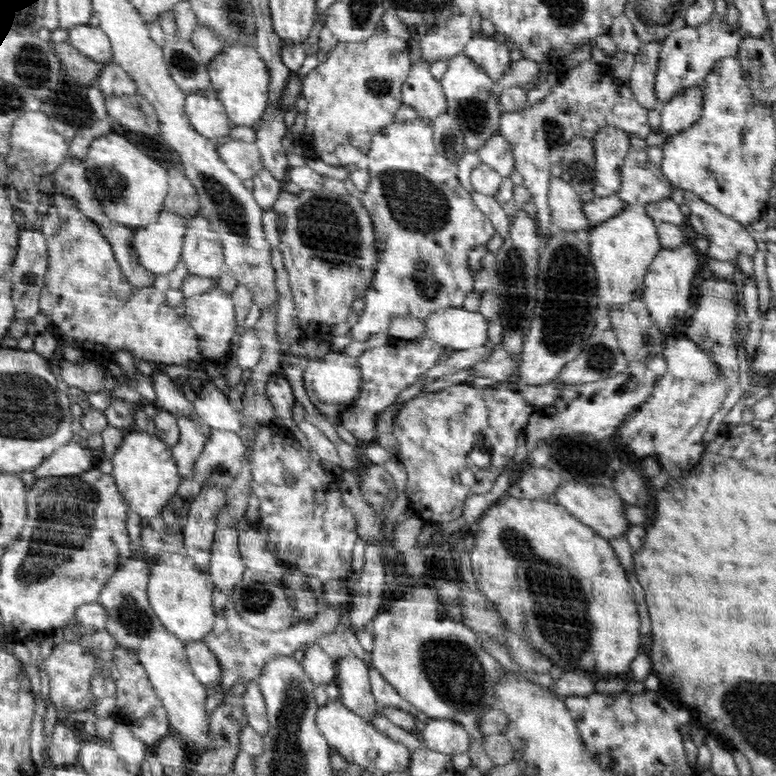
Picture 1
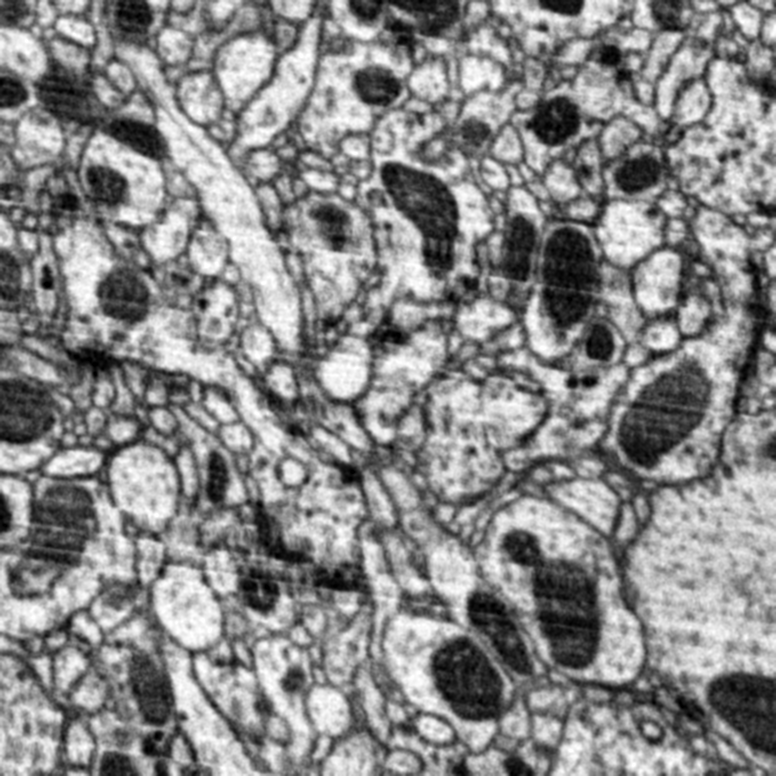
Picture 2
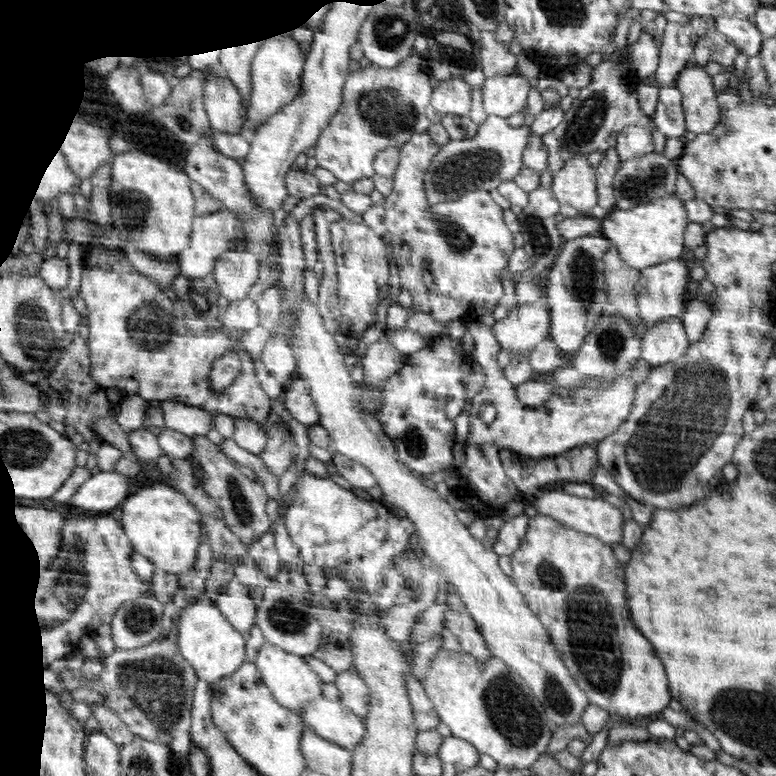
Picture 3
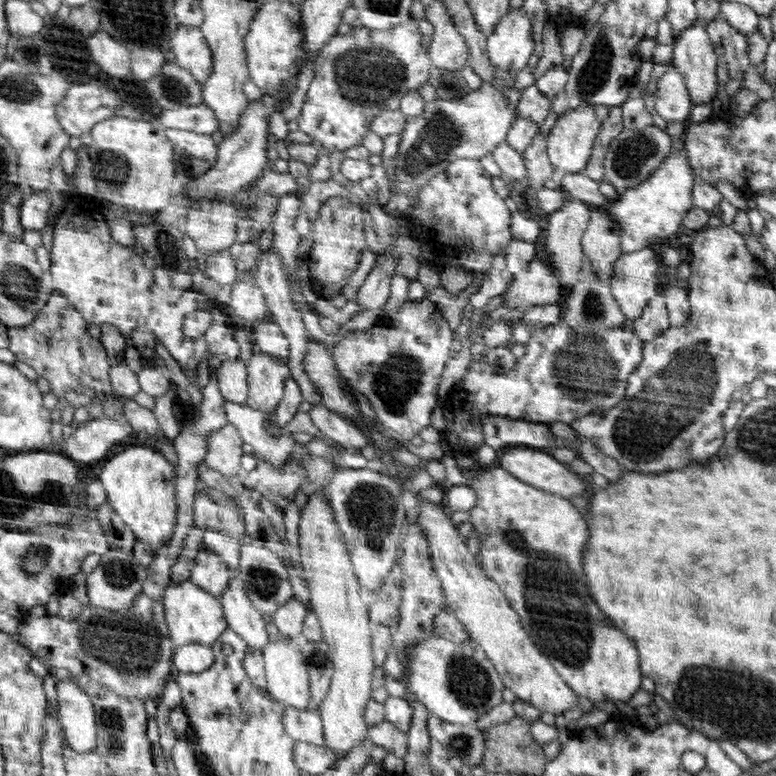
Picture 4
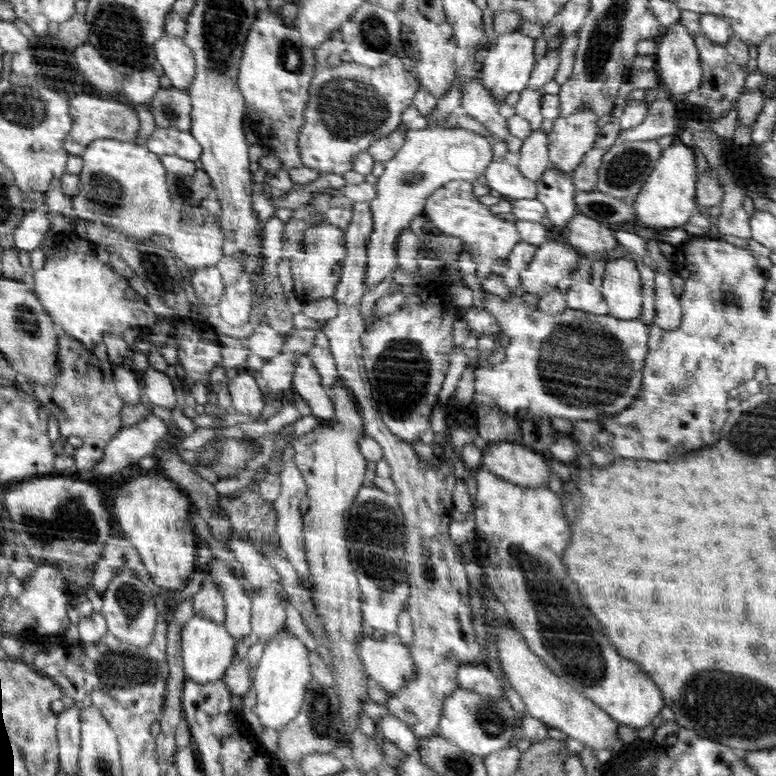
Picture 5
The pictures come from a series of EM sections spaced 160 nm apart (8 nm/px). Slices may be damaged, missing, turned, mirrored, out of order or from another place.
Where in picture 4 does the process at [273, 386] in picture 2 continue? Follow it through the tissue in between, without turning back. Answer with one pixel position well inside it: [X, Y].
[267, 334]

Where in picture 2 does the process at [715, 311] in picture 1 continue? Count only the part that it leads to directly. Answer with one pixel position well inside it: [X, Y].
[696, 312]

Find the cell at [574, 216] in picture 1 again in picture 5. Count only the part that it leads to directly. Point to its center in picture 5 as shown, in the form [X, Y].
[574, 134]

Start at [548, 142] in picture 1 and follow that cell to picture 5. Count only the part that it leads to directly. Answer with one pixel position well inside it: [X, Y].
[619, 18]

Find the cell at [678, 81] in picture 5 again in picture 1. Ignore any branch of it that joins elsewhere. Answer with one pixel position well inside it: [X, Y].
[683, 110]

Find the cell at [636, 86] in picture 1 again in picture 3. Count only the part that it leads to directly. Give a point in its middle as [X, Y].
[680, 41]

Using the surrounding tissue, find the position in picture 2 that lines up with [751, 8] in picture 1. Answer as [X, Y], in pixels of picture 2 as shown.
[759, 14]

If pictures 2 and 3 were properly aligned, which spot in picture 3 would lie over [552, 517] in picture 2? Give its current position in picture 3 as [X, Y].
[575, 543]

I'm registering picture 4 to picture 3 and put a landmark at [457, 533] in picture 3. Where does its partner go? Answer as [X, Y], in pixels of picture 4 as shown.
[424, 493]

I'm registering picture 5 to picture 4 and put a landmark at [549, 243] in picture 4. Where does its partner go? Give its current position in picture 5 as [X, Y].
[546, 246]

